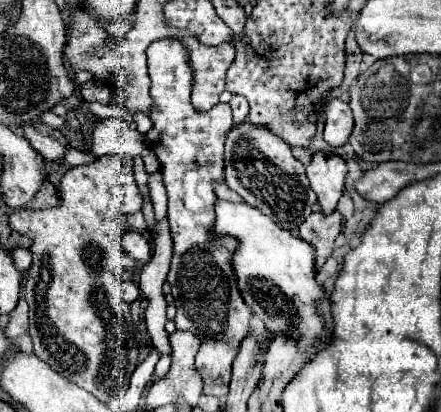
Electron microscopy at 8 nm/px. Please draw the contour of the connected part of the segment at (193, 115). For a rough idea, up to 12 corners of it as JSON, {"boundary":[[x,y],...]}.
{"boundary":[[147,48],[169,198],[177,330],[203,338],[203,394],[225,396],[251,308],[231,238],[211,238],[228,103],[191,104],[189,52]]}

